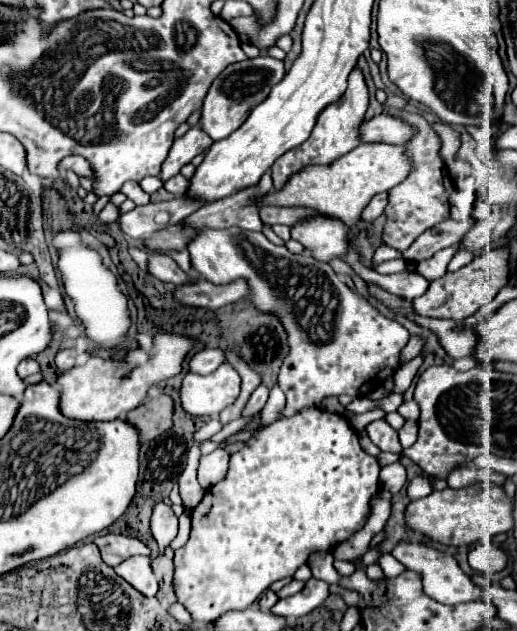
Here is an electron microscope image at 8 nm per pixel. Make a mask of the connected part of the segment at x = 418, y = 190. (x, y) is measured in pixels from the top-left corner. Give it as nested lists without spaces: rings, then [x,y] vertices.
[[[387,107],[385,109],[391,117],[409,123],[415,129],[415,135],[405,143],[405,155],[409,159],[409,175],[405,181],[389,189],[389,203],[385,207],[385,227],[383,227],[383,243],[393,249],[405,251],[425,229],[445,221],[449,217],[449,193],[453,189],[451,177],[439,159],[439,139],[429,127],[429,123],[419,113],[409,113],[403,109]]]

